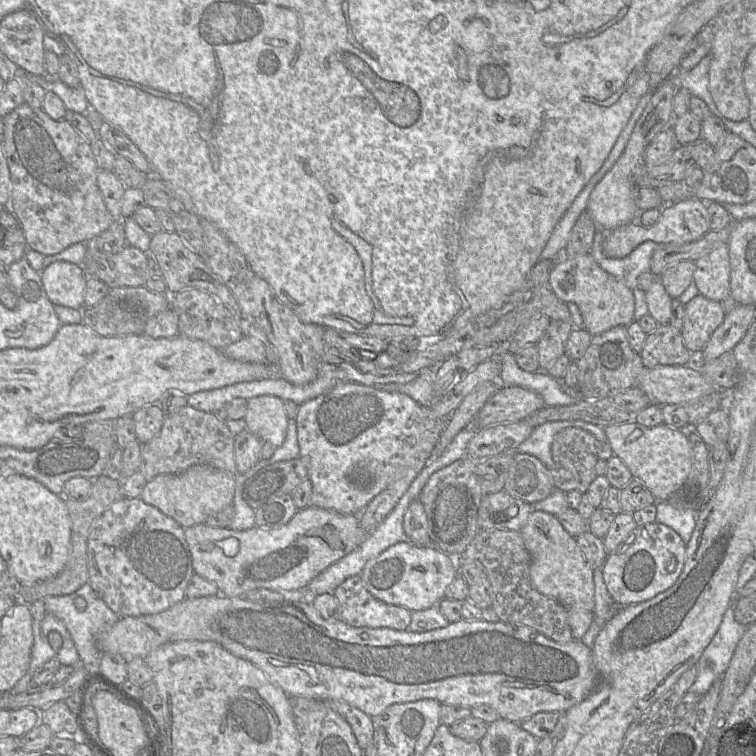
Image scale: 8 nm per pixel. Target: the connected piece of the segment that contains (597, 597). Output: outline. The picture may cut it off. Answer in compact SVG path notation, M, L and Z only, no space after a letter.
M601 569L593 570L593 581L595 586L594 594L594 616L588 631L581 638L581 642L592 648L596 636L606 623L619 611L621 605L615 604L615 601L610 596L603 579Z

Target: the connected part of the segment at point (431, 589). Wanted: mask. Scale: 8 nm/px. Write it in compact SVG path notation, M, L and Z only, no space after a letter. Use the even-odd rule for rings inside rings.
M400 542L366 563L360 578L365 588L378 600L403 606L411 612L436 606L458 575L456 559L433 546Z

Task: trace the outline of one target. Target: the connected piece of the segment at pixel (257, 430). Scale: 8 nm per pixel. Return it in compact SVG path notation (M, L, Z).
M261 395L248 399L248 409L244 417L247 430L262 441L275 447L283 444L288 427L288 416L281 398Z

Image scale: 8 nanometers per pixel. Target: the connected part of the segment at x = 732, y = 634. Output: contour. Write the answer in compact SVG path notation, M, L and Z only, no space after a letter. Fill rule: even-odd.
M732 603L726 609L711 642L695 664L697 676L689 691L704 695L713 682L723 676L746 629L747 626L735 620L734 603Z

